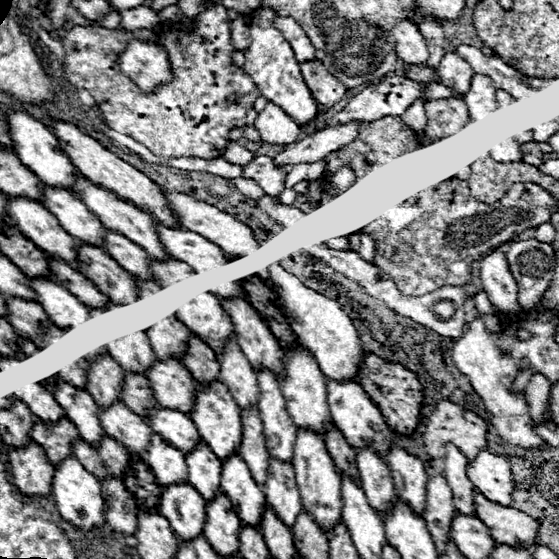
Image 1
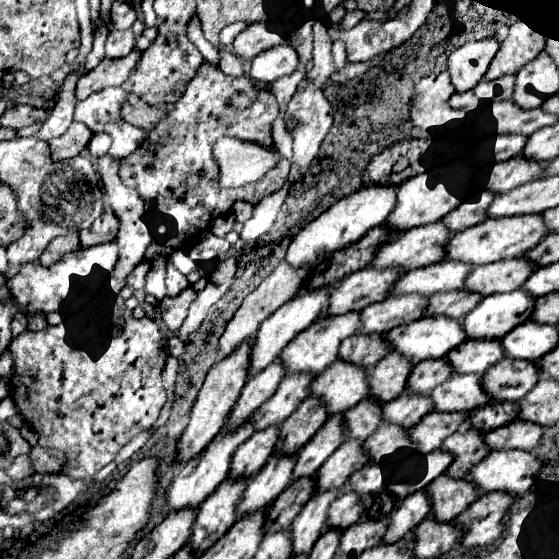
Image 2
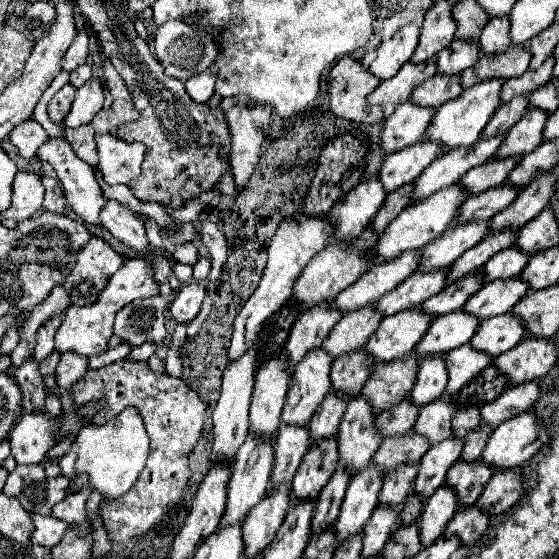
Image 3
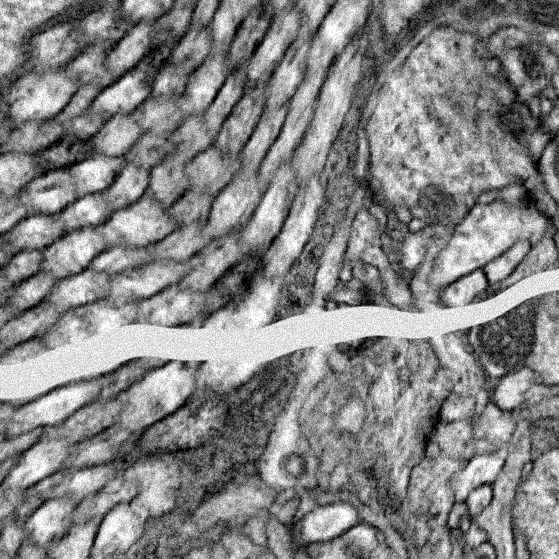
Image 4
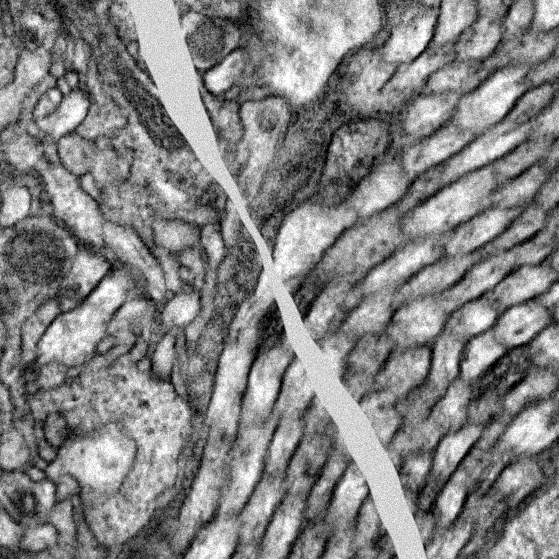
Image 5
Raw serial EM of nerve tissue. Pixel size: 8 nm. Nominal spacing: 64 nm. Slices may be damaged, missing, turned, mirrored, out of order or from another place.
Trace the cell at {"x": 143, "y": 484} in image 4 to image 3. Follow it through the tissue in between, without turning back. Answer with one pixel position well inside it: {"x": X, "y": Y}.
{"x": 349, "y": 84}

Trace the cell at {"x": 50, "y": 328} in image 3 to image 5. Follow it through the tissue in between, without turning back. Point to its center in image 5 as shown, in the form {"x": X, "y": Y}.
{"x": 33, "y": 329}

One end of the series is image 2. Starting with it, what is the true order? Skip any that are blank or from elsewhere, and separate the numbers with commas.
2, 4, 1, 5, 3

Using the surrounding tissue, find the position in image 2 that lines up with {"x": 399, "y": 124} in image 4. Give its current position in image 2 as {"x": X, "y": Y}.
{"x": 132, "y": 395}

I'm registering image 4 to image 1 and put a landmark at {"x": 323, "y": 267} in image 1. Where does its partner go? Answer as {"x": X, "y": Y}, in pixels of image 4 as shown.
{"x": 305, "y": 303}

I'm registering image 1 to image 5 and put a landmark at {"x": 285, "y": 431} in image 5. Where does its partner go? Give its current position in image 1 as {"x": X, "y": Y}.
{"x": 129, "y": 250}

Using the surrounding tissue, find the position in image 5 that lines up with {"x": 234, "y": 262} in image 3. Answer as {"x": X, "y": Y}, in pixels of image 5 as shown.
{"x": 231, "y": 263}

